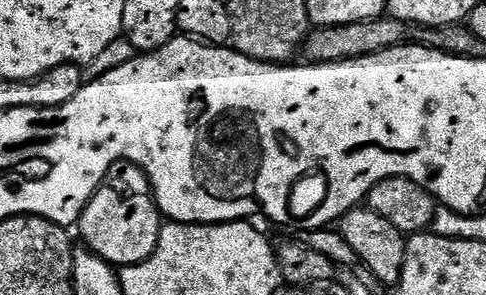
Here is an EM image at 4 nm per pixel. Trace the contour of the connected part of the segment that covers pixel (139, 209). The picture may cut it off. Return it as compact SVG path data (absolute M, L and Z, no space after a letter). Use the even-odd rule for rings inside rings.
M103 187L97 189L92 199L82 208L82 217L79 219L76 232L82 236L81 244L90 252L95 253L100 259L115 267L138 265L144 259L148 259L156 251L160 231L164 224L164 218L153 198L142 193L125 193L122 189L109 189Z

